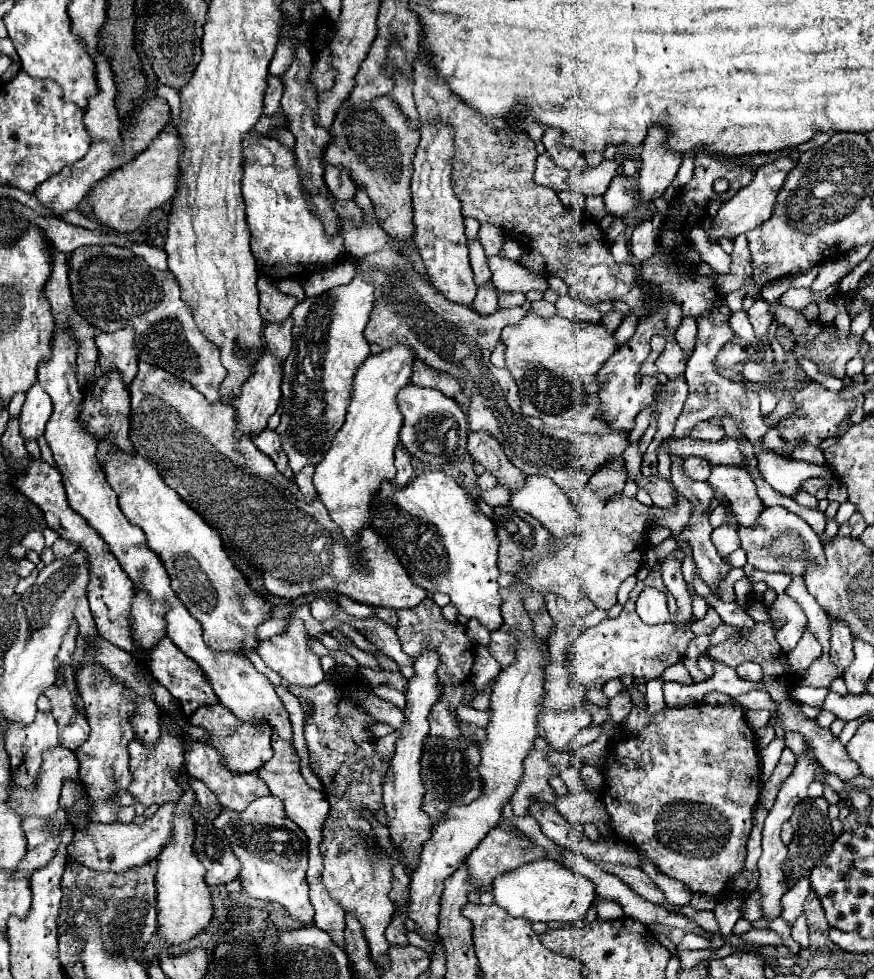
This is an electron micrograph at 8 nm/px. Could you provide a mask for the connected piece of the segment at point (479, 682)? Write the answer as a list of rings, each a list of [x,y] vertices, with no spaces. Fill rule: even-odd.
[[[486,646],[476,648],[476,662],[472,666],[472,682],[476,684],[476,690],[482,692],[484,684],[488,684],[494,676],[498,676],[500,664],[490,656]]]

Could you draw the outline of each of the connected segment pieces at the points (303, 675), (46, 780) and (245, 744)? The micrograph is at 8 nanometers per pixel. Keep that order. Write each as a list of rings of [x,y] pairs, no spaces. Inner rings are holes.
[[[292,618],[288,630],[258,646],[258,654],[268,668],[278,672],[288,684],[312,688],[326,676],[320,658],[308,650],[308,634],[300,620]]]
[[[64,746],[50,748],[50,752],[46,752],[46,756],[42,758],[42,772],[38,772],[38,784],[34,784],[34,794],[22,792],[22,788],[18,788],[18,784],[14,784],[14,780],[10,780],[10,808],[14,808],[14,812],[20,818],[26,818],[26,816],[50,818],[50,816],[54,816],[60,808],[58,800],[60,800],[62,784],[66,780],[78,780],[80,782],[78,770],[80,770],[80,762],[72,750],[68,750]]]
[[[222,704],[216,706],[202,706],[192,714],[192,724],[204,728],[210,734],[210,746],[216,748],[220,754],[222,766],[228,768],[230,772],[238,774],[248,774],[256,772],[264,762],[270,760],[272,756],[272,746],[270,746],[270,728],[256,728],[252,724],[240,722],[230,710],[226,710]]]

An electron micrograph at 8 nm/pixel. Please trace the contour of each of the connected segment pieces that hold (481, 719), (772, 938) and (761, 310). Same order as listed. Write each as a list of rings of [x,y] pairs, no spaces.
[[[462,704],[457,707],[456,714],[461,722],[474,724],[482,728],[488,725],[490,719],[489,711],[479,711]]]
[[[752,928],[750,932],[742,934],[740,938],[744,942],[748,942],[748,944],[774,944],[774,946],[782,944],[782,938],[776,932],[772,932],[772,930],[754,930]]]
[[[756,300],[754,306],[748,310],[748,316],[750,316],[750,322],[754,326],[754,332],[756,332],[756,338],[760,338],[762,334],[768,332],[772,320],[774,320],[774,314],[772,314],[772,304],[766,302],[766,300]]]

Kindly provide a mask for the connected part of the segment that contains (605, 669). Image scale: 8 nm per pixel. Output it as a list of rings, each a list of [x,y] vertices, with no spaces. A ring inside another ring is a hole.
[[[652,570],[644,582],[638,582],[634,590],[630,592],[628,602],[624,604],[624,610],[618,618],[602,620],[598,626],[592,626],[580,634],[580,638],[568,646],[566,652],[566,662],[570,670],[570,682],[576,686],[584,688],[602,688],[608,680],[620,678],[620,676],[646,676],[646,678],[658,678],[668,666],[676,664],[680,658],[684,658],[688,642],[694,638],[694,632],[690,626],[686,630],[678,630],[676,624],[666,622],[666,624],[644,624],[636,616],[636,598],[638,594],[654,586],[656,590],[664,592],[668,598],[668,610],[674,614],[676,612],[676,600],[668,592],[668,588],[662,582],[660,570]]]

